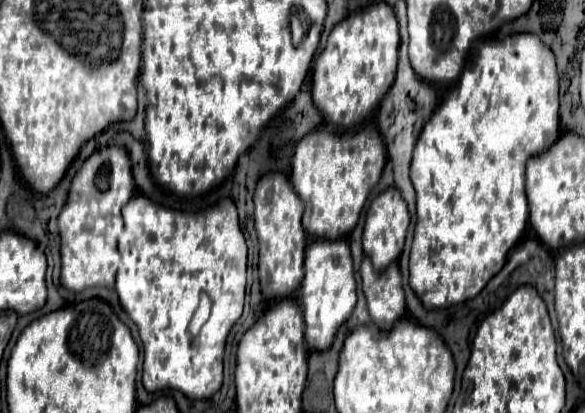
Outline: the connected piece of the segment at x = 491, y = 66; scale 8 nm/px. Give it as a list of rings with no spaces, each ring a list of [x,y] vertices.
[[[527,33],[511,35],[505,39],[479,39],[477,43],[473,43],[473,51],[469,51],[469,59],[465,61],[463,75],[459,77],[451,93],[443,99],[443,103],[439,103],[433,117],[425,123],[413,151],[411,183],[415,189],[417,221],[415,221],[415,235],[413,235],[411,261],[409,261],[409,285],[427,309],[445,309],[445,307],[477,297],[487,285],[487,281],[501,271],[509,251],[523,237],[527,227],[529,209],[527,209],[527,197],[525,197],[525,163],[529,157],[535,157],[547,151],[557,139],[559,139],[559,75],[555,67],[555,55],[551,53],[551,49],[545,47],[539,37],[527,35]]]

